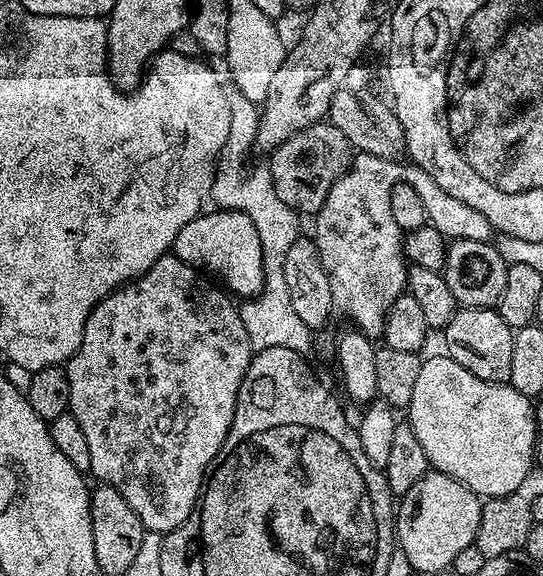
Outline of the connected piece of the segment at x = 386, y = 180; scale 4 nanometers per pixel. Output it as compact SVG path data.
M360 152L352 159L347 171L341 174L341 178L333 182L321 210L313 216L313 239L319 251L321 266L329 278L332 305L338 311L340 308L355 323L352 325L358 331L372 338L382 337L389 310L397 302L397 298L407 292L409 265L403 255L405 234L389 211L389 190L393 190L400 178L401 163Z

